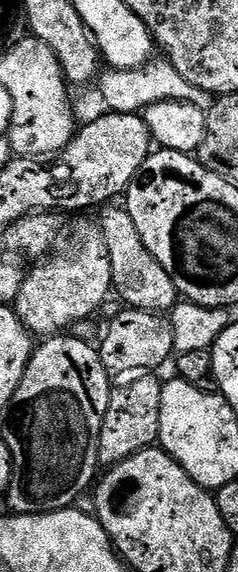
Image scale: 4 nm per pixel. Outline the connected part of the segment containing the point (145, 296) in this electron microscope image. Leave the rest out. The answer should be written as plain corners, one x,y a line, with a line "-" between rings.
105,207
99,213
101,216
98,216
98,223
105,236
106,250
109,252
115,295
120,295
128,308
137,308
140,312
171,313
173,306
178,302
178,293
172,277
166,274
166,270
162,270
154,254
146,250
130,214
123,207
112,207

